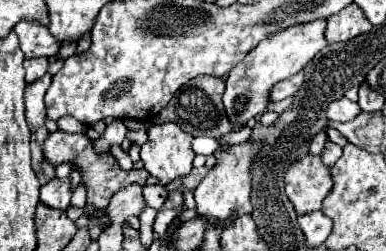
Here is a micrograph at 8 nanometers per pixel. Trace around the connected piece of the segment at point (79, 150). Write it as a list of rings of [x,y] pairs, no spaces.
[[[63,130],[51,132],[47,136],[45,144],[43,144],[43,154],[45,154],[45,160],[51,166],[69,164],[71,168],[81,172],[81,184],[87,188],[87,204],[83,208],[85,214],[89,214],[89,212],[105,212],[107,206],[109,206],[109,200],[111,200],[111,196],[115,192],[119,192],[121,188],[125,188],[129,184],[145,186],[145,180],[149,178],[147,170],[127,170],[127,172],[121,170],[117,160],[109,152],[97,154],[95,146],[93,146],[93,140],[89,140],[87,134],[67,134]]]

